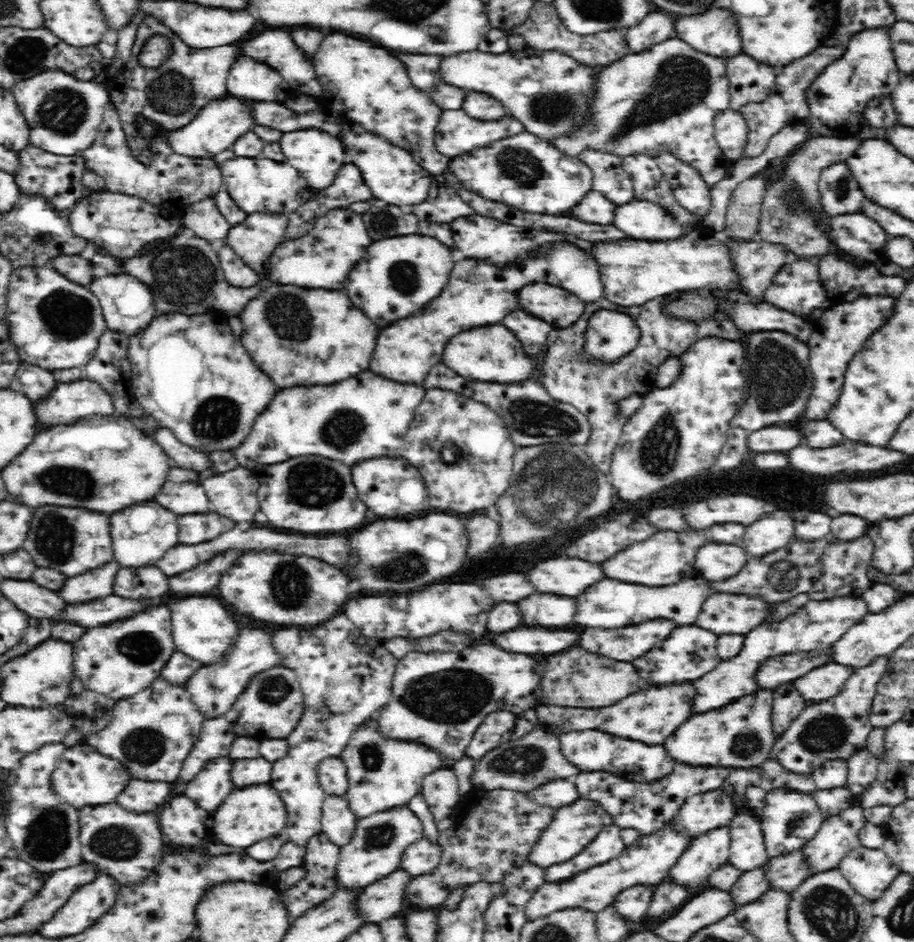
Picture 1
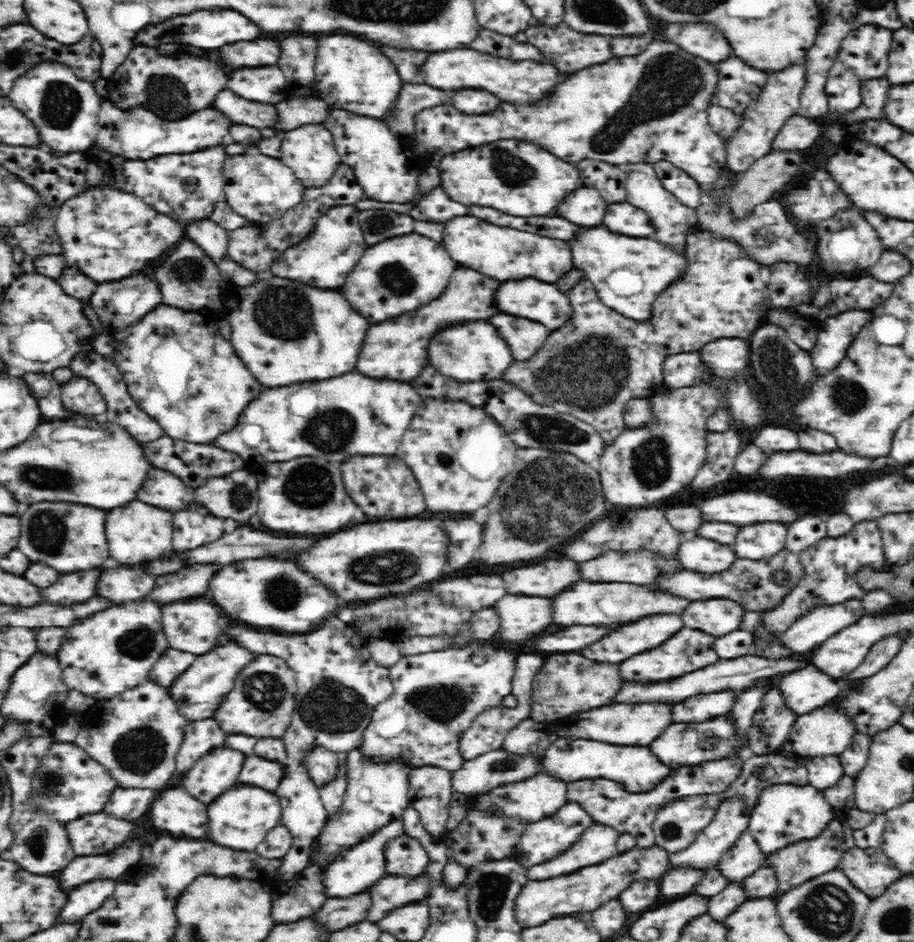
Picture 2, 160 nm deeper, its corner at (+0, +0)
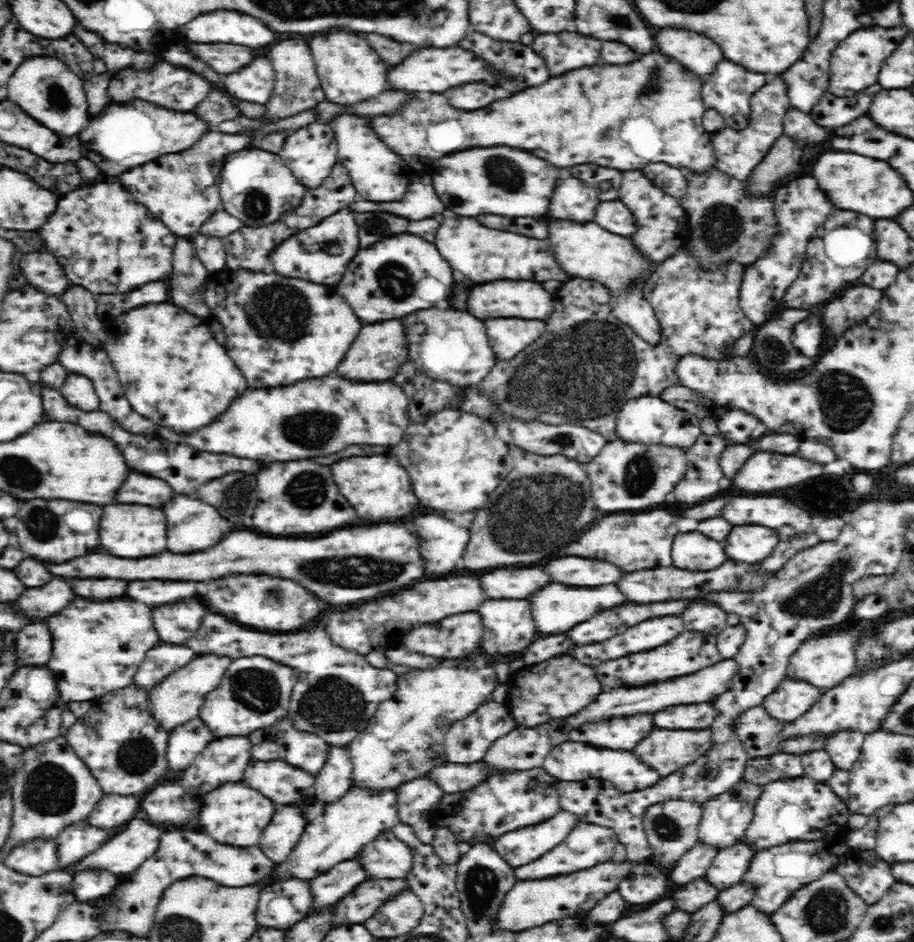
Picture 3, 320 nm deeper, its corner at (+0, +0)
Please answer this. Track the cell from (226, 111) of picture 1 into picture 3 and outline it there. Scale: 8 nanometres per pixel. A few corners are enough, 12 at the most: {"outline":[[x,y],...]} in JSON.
{"outline":[[132,100],[80,134],[82,157],[117,176],[194,146],[196,114]]}

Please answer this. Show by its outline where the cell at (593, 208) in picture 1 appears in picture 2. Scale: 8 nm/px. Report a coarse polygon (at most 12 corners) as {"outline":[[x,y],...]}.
{"outline":[[580,188],[558,214],[580,226],[600,226],[608,204]]}

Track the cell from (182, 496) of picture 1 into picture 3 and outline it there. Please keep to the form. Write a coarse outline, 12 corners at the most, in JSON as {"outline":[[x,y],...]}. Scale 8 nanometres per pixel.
{"outline":[[132,472],[118,502],[164,506],[166,480]]}

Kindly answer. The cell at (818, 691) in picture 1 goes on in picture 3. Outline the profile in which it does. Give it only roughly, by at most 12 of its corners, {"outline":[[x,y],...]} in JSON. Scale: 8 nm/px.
{"outline":[[786,677],[764,706],[792,722],[822,698],[825,689]]}

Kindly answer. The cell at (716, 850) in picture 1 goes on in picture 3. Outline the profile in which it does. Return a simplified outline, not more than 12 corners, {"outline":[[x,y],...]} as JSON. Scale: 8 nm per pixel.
{"outline":[[741,780],[702,803],[700,844],[744,841],[762,789]]}

